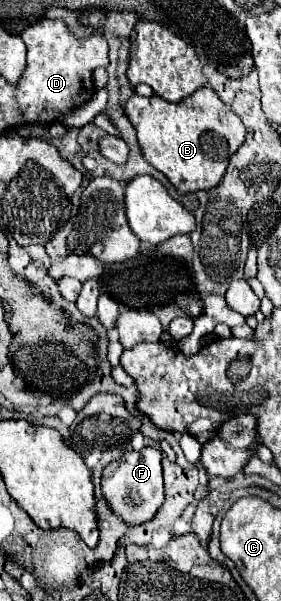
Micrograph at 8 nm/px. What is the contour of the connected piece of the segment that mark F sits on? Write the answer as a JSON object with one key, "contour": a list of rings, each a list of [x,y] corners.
{"contour":[[[144,447],[142,451],[128,451],[120,459],[112,461],[102,475],[102,493],[112,511],[116,511],[126,523],[150,521],[164,503],[162,451],[156,447]]]}

